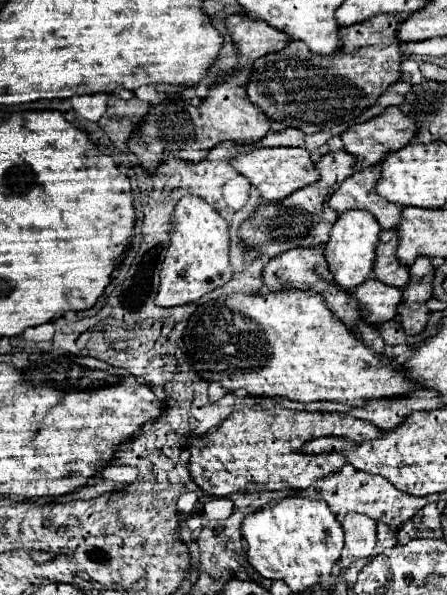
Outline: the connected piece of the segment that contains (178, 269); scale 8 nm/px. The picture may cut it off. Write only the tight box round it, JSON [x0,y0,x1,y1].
[157,196,231,306]

